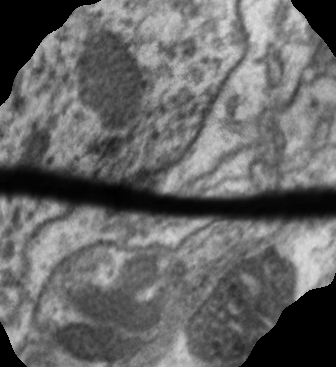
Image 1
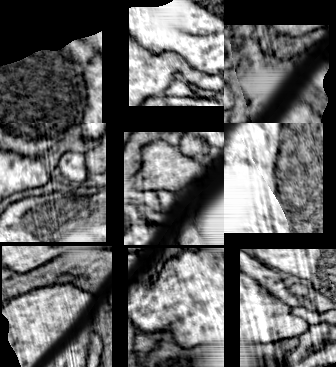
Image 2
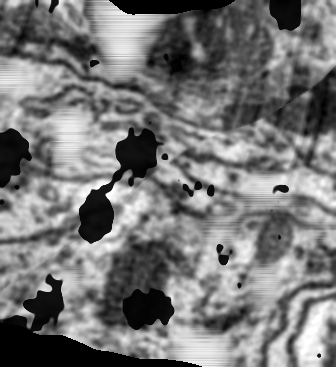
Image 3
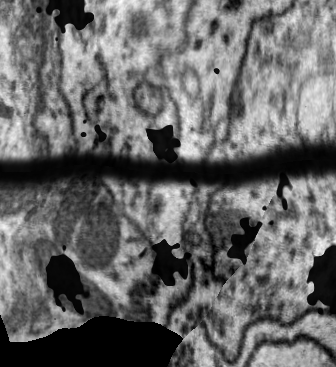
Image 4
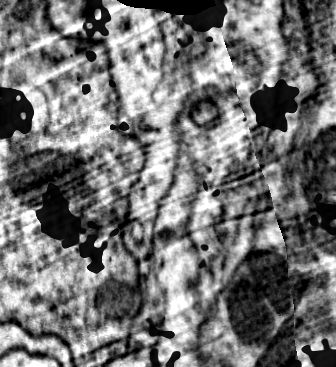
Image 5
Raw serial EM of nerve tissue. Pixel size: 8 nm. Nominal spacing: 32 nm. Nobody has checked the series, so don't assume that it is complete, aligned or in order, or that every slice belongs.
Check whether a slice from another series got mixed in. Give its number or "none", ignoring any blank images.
2

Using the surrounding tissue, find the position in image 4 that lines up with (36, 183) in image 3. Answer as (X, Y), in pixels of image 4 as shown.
(184, 72)

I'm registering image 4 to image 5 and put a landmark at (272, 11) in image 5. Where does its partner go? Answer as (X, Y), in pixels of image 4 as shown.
(66, 46)

